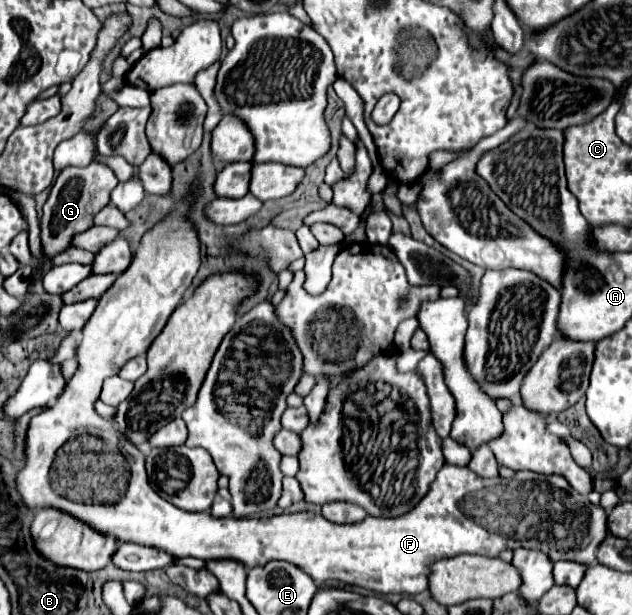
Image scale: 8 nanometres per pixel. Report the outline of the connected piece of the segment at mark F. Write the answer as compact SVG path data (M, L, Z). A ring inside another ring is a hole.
M195 180L193 184L195 184L193 192L189 192L147 234L143 234L143 238L135 250L131 266L101 296L95 314L89 318L87 326L83 328L83 340L77 348L79 370L67 382L63 394L59 396L61 404L53 404L53 406L45 408L41 412L43 420L41 420L41 414L35 415L31 420L29 432L27 432L27 450L25 450L27 462L17 476L19 492L23 494L23 500L27 502L29 508L55 506L59 510L67 510L67 514L75 514L75 518L81 518L83 522L87 522L89 526L95 526L97 530L103 530L103 534L117 536L119 542L135 542L135 544L143 544L143 546L163 546L163 550L171 550L171 554L179 554L179 558L193 556L193 558L201 558L201 560L237 560L245 568L265 566L271 560L283 560L283 562L291 562L297 568L301 568L303 572L307 572L317 584L327 582L327 580L341 580L347 586L361 586L361 588L367 588L367 590L379 592L379 594L415 596L429 588L429 574L431 574L429 568L433 562L437 562L441 558L459 556L459 554L499 556L507 546L511 546L513 550L519 546L539 548L539 550L547 552L547 556L553 562L573 560L573 562L591 564L595 560L595 550L597 550L599 542L603 542L603 534L607 532L605 510L601 506L591 504L587 500L587 496L571 490L571 486L567 486L567 482L563 482L563 478L535 474L535 472L527 472L527 470L515 472L513 478L501 478L501 476L499 478L477 478L477 474L473 474L465 466L445 464L439 470L435 482L431 484L431 490L407 514L401 514L397 518L367 516L365 520L353 522L353 524L335 524L335 522L329 522L327 518L323 518L321 514L313 514L313 512L281 514L281 516L269 516L269 518L233 518L233 516L213 518L209 512L183 512L181 508L175 508L173 504L163 500L147 482L143 454L135 446L131 446L131 442L127 442L117 430L109 428L109 432L105 432L101 428L101 418L95 414L93 402L99 400L101 384L105 378L115 376L129 358L135 358L137 354L147 352L147 346L151 346L153 338L159 336L167 318L181 302L183 292L191 286L191 280L195 278L195 274L201 266L199 232L197 232L195 224L189 220L191 204L199 196L201 186L199 186L199 180ZM541 522L549 528L549 532L553 532L553 528L555 528L555 540L551 540L551 536L541 538L543 534L535 532Z

